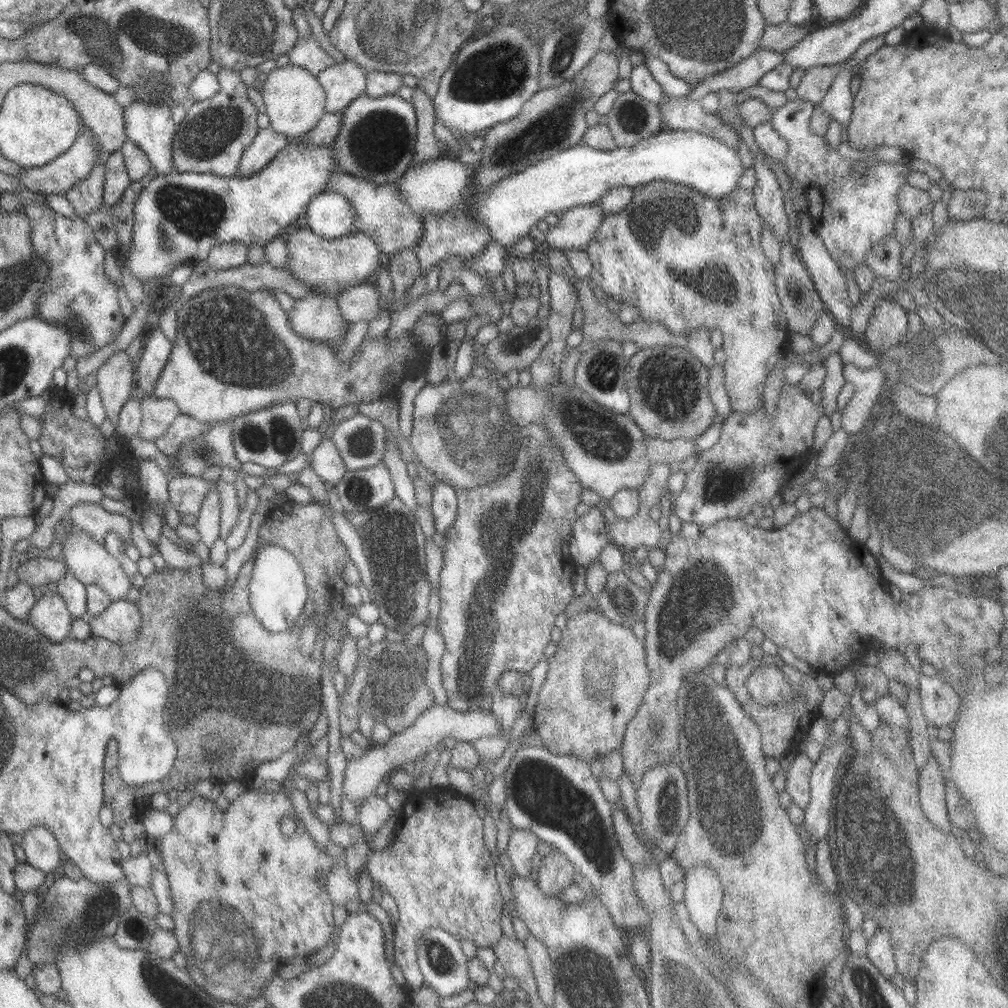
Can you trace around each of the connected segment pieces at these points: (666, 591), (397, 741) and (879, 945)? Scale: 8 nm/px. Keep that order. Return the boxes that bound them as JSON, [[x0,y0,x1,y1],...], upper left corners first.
[[621,507,1006,790],[342,705,500,805],[863,927,896,980]]

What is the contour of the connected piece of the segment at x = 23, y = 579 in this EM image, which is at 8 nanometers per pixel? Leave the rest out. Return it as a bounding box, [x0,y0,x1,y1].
[17,552,66,588]

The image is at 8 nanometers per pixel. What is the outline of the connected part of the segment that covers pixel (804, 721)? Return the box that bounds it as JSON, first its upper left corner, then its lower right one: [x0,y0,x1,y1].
[722,656,822,760]

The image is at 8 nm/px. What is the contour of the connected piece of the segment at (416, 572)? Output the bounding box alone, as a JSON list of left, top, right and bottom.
[344,496,432,635]

